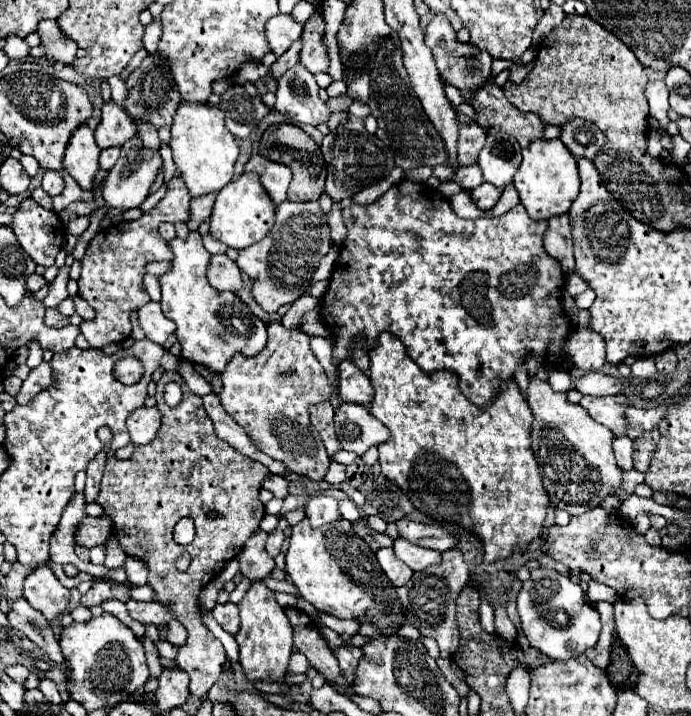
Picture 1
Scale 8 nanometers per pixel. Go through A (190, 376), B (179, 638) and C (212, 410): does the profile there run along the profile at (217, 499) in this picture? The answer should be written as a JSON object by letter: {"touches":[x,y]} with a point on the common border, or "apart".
{"A":{"touches":[188,385]},"B":{"touches":[185,630]},"C":{"touches":[227,442]}}

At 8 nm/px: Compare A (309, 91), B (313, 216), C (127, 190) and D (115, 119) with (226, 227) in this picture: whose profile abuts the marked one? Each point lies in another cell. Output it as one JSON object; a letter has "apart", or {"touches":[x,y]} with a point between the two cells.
{"A":"apart","B":{"touches":[266,233]},"C":"apart","D":"apart"}

